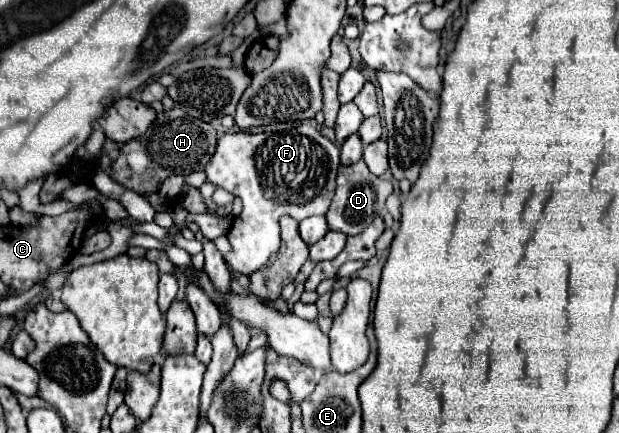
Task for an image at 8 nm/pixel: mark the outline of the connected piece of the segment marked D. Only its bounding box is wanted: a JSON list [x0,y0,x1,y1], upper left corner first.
[326,161,392,235]

